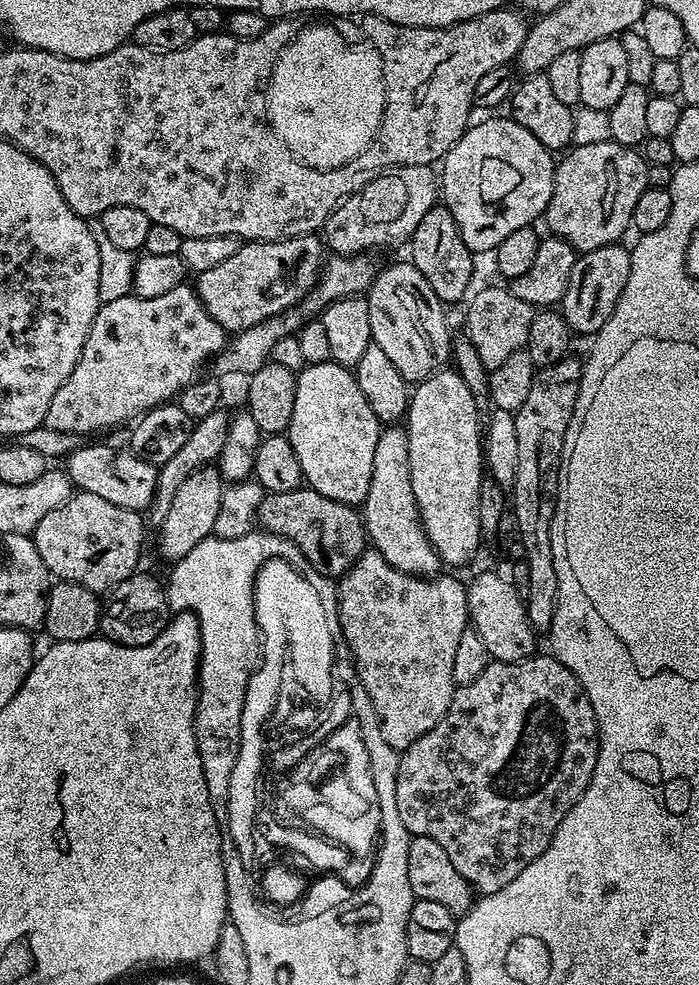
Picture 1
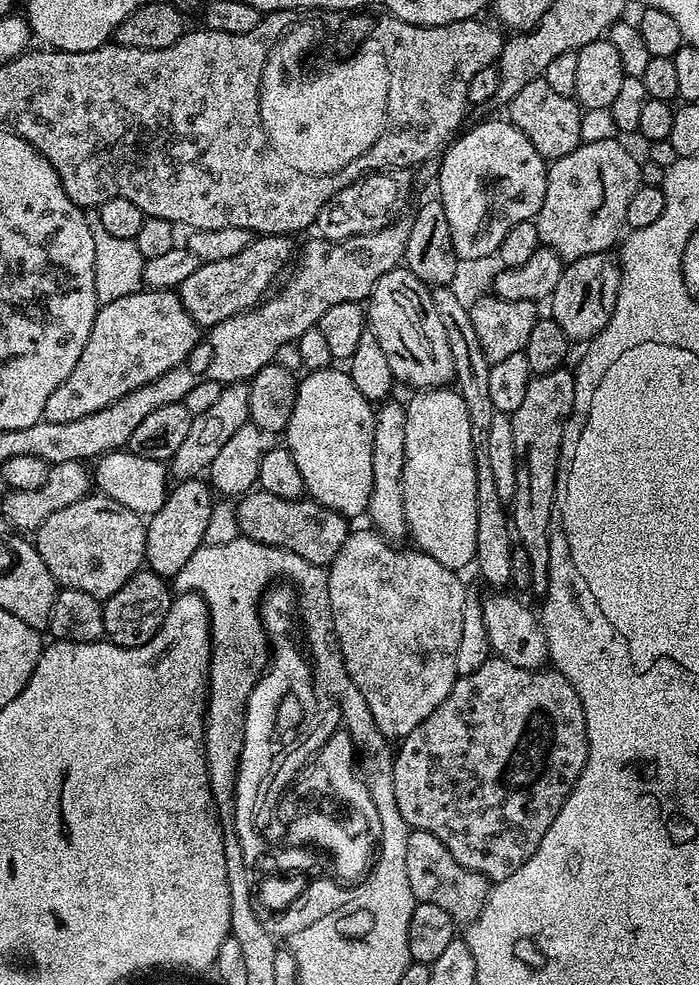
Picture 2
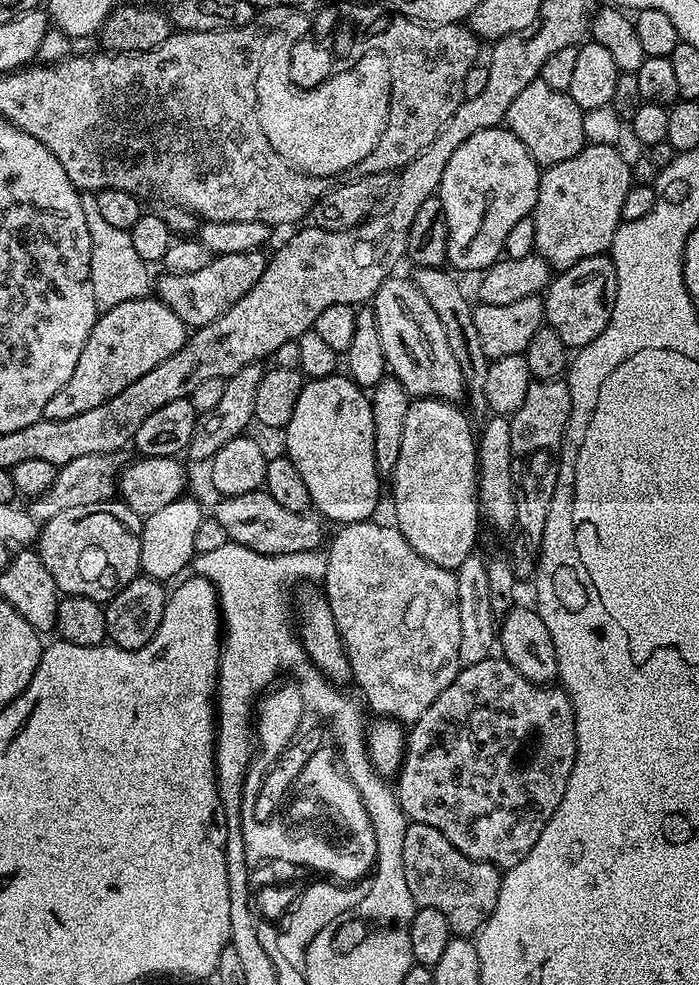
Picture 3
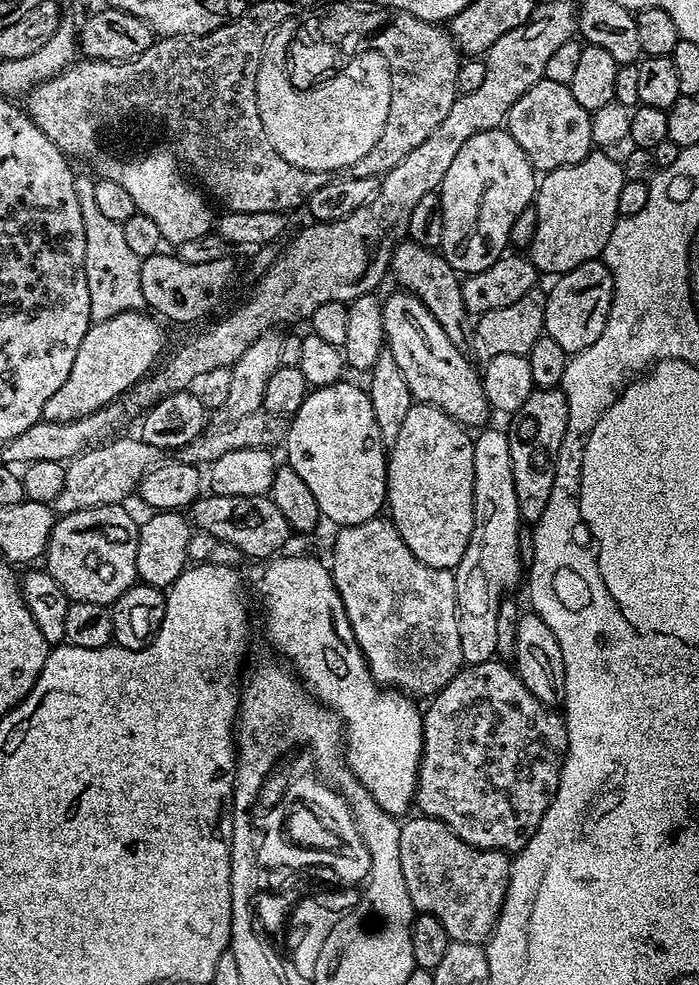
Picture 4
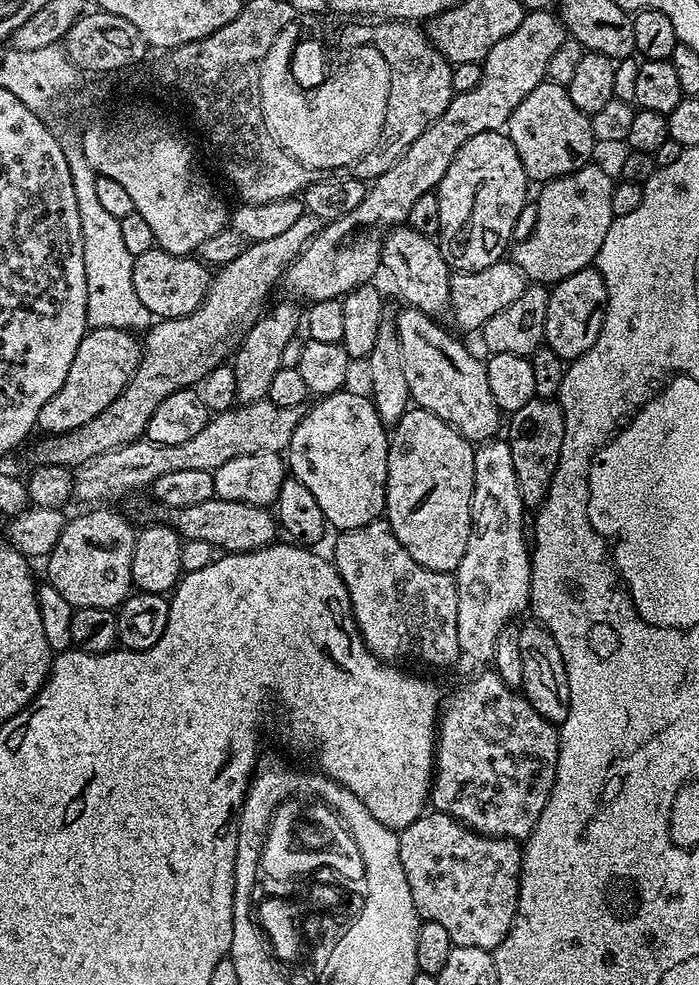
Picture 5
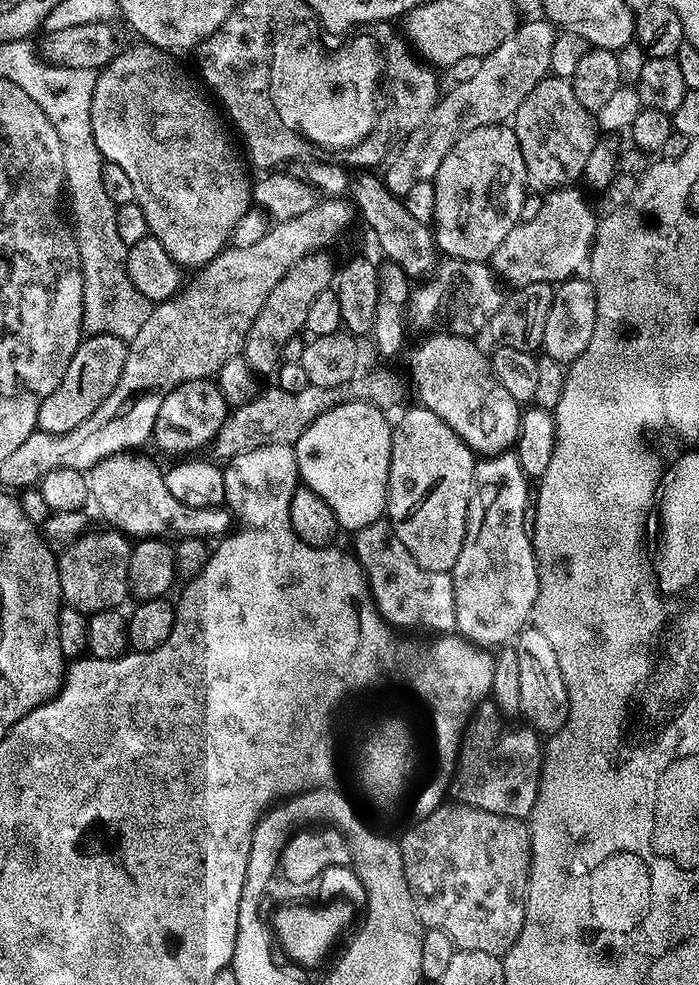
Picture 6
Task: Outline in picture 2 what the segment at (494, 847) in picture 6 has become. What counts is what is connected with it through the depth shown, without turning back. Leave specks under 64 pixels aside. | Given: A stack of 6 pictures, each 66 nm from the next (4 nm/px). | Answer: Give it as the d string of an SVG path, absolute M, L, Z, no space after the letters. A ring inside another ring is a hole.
M409 831L406 838L406 878L410 878L410 890L417 902L446 910L457 926L470 925L478 914L484 913L490 891L489 880L454 862L454 854L450 854L434 834Z

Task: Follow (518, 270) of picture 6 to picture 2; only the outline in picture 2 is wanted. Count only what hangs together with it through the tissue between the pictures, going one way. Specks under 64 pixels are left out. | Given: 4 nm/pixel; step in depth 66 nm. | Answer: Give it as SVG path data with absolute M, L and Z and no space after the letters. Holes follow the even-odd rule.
M613 138L606 142L581 142L577 148L570 150L570 154L566 154L566 158L558 158L548 164L546 194L535 218L536 229L541 245L554 250L565 262L615 249L625 231L626 210L630 207L630 198L634 198L634 190L641 186L641 161L635 160L631 150L618 141L619 139Z

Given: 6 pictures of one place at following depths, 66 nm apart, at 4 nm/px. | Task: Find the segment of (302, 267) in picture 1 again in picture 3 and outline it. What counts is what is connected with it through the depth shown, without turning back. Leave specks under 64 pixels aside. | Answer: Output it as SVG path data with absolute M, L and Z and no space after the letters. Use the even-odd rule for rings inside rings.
M263 251L247 252L246 254L222 254L221 256L213 255L212 260L202 270L191 271L189 273L172 273L165 271L160 281L155 281L154 292L160 301L189 329L195 330L214 322L234 302L238 302L244 294L253 289L258 278L262 278L266 256Z

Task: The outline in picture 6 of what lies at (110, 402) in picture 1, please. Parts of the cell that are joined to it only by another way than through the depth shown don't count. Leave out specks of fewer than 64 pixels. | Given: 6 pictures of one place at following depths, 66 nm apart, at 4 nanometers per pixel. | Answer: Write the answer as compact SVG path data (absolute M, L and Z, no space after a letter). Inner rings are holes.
M85 335L78 350L74 350L74 358L70 358L70 366L66 366L66 374L62 374L62 382L58 382L58 390L38 406L37 429L50 434L66 434L74 430L74 426L86 422L86 418L106 402L110 390L118 386L127 354L128 345L122 338Z

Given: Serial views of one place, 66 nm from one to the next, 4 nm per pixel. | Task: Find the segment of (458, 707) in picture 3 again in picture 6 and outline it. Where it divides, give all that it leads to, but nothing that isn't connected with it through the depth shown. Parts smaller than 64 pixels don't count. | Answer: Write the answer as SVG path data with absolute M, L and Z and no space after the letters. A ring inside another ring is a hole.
M479 716L471 721L454 776L454 792L456 788L459 803L515 820L531 817L536 799L540 797L540 777L544 770L541 733L531 726L523 726L513 734L512 745L504 748L503 742L496 740L504 728L503 722Z

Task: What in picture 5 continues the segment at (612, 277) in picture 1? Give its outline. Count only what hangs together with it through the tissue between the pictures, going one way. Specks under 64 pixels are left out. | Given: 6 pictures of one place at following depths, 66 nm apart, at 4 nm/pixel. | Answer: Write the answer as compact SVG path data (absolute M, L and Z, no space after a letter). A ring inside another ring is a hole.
M594 266L578 270L566 279L551 285L546 306L544 344L566 362L574 361L582 354L586 354L586 350L594 346L594 342L604 331L607 301L606 282Z

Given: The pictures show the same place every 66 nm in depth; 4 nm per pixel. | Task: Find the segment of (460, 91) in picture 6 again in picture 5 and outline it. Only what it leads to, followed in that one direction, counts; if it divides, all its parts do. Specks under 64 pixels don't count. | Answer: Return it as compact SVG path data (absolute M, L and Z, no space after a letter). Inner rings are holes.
M529 11L522 26L518 26L514 34L506 34L506 38L502 38L502 42L498 42L498 46L494 46L494 50L490 50L488 57L482 61L482 78L478 86L474 86L474 90L469 92L455 93L450 106L446 106L444 113L422 134L418 134L418 138L414 138L406 154L402 154L398 162L394 162L394 166L386 170L386 174L371 181L370 187L365 191L363 202L354 206L354 210L350 210L342 218L327 221L318 235L310 238L310 242L298 254L296 261L285 270L283 287L288 287L297 296L293 296L297 301L311 302L338 300L355 290L359 284L369 283L373 279L372 275L376 271L380 272L382 268L381 256L385 233L407 221L410 206L414 206L414 202L418 202L422 194L439 189L446 170L450 170L450 162L454 162L454 154L458 154L458 150L462 150L462 146L466 146L466 142L470 142L474 134L499 132L507 125L510 114L514 114L518 102L522 102L522 98L526 98L526 94L530 94L534 86L545 83L550 57L554 54L554 50L558 50L558 46L562 46L564 39L566 29L555 11Z

